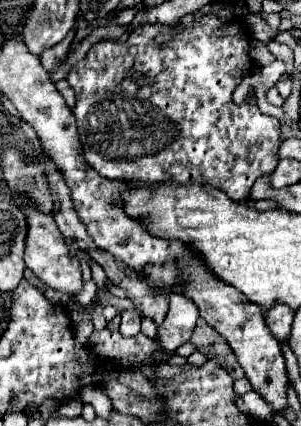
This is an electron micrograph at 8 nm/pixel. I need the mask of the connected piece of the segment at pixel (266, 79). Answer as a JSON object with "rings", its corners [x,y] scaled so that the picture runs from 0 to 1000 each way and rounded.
{"rings":[[[914,141],[907,150],[867,160],[867,169],[854,169],[854,174],[841,174],[841,178],[827,183],[827,197],[847,207],[847,225],[854,225],[854,249],[860,249],[860,258],[867,258],[874,268],[887,268],[887,272],[920,277],[927,286],[947,282],[947,263],[940,263],[940,254],[900,249],[900,244],[887,239],[887,211],[894,211],[900,202],[914,202],[914,192],[934,183],[940,169],[947,169],[947,146]]]}

